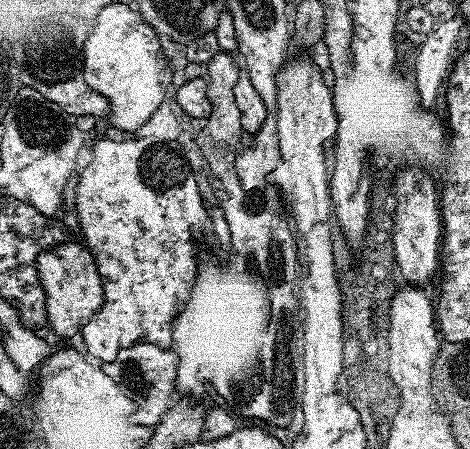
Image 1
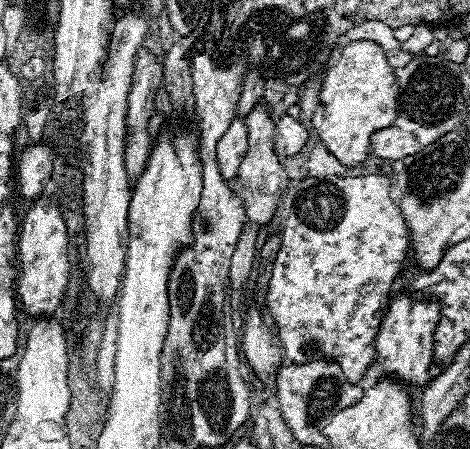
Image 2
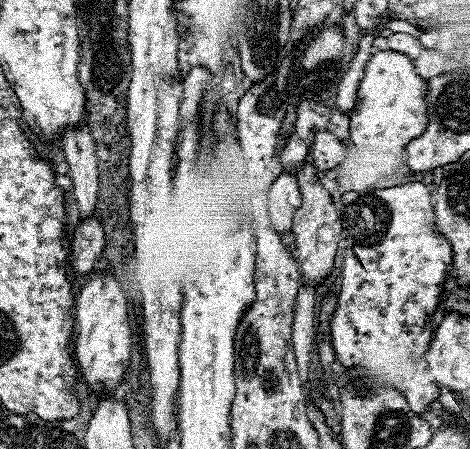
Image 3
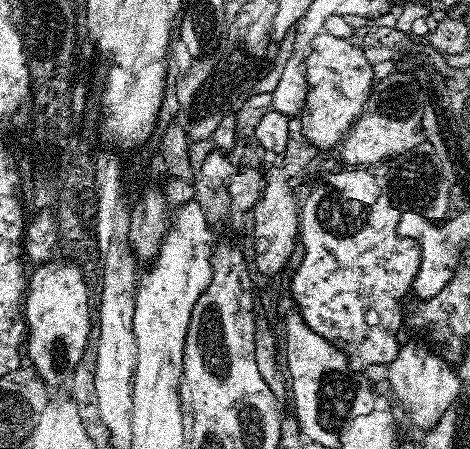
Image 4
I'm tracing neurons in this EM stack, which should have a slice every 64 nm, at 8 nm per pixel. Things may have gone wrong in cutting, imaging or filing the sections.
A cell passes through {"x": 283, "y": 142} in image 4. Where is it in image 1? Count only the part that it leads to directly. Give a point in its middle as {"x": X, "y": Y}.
{"x": 191, "y": 97}

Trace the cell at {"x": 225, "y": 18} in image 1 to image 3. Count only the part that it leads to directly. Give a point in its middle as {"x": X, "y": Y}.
{"x": 296, "y": 149}

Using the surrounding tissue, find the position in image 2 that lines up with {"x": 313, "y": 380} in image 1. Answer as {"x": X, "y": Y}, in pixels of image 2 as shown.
{"x": 145, "y": 400}

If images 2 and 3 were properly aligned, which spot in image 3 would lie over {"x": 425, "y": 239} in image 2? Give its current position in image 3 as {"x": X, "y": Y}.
{"x": 468, "y": 244}

